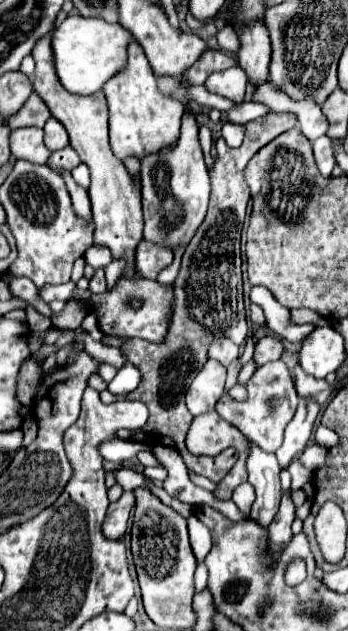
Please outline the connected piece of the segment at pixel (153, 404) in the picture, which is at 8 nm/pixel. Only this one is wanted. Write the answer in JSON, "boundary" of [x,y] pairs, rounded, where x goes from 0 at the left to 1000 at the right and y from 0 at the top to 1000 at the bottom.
{"boundary":[[[770,181],[753,184],[741,190],[724,190],[707,197],[707,219],[701,228],[690,235],[661,235],[638,219],[621,222],[621,250],[615,260],[603,266],[603,285],[609,285],[609,307],[603,307],[603,330],[598,330],[598,352],[580,352],[580,361],[569,361],[563,374],[552,377],[552,384],[540,387],[534,399],[529,399],[529,412],[517,422],[517,431],[506,437],[500,447],[500,504],[477,532],[471,545],[437,545],[402,536],[374,536],[362,539],[345,555],[356,561],[356,567],[385,577],[391,583],[402,583],[408,590],[408,609],[374,621],[362,631],[374,634],[402,634],[425,643],[431,650],[431,662],[420,669],[420,675],[402,685],[371,685],[368,681],[342,681],[339,694],[391,697],[391,694],[420,694],[425,700],[443,704],[466,704],[483,710],[500,710],[517,716],[517,723],[529,726],[529,732],[540,735],[546,745],[603,758],[609,764],[632,764],[655,745],[667,742],[684,726],[681,715],[661,708],[632,719],[632,726],[606,723],[552,723],[534,707],[529,707],[529,694],[534,685],[546,678],[552,669],[552,656],[540,653],[534,640],[529,640],[529,624],[552,605],[552,596],[563,596],[563,590],[575,590],[575,583],[592,577],[598,571],[598,552],[615,539],[615,523],[632,520],[638,526],[649,526],[649,536],[667,536],[672,545],[695,548],[707,542],[707,501],[701,501],[701,472],[695,472],[695,412],[690,412],[690,365],[695,365],[695,352],[701,352],[701,336],[707,336],[707,323],[718,317],[718,298],[701,285],[701,269],[713,263],[713,257],[724,254],[724,247],[764,231],[776,222],[787,222],[799,212],[833,206],[839,200],[851,200],[845,184],[822,184],[822,181]]]}

